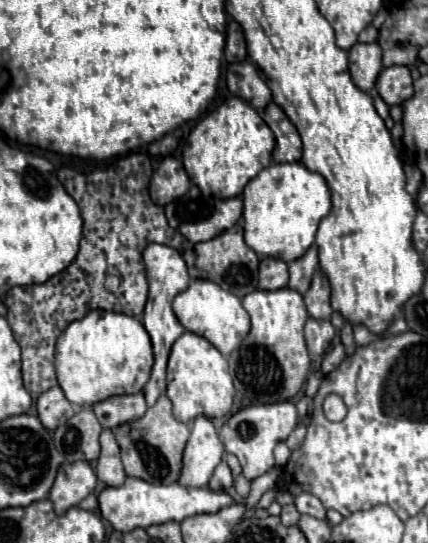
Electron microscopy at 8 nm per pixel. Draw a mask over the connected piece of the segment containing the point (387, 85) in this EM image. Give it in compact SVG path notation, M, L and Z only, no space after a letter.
M386 67L376 79L376 91L388 105L400 105L412 95L412 77L408 67Z

